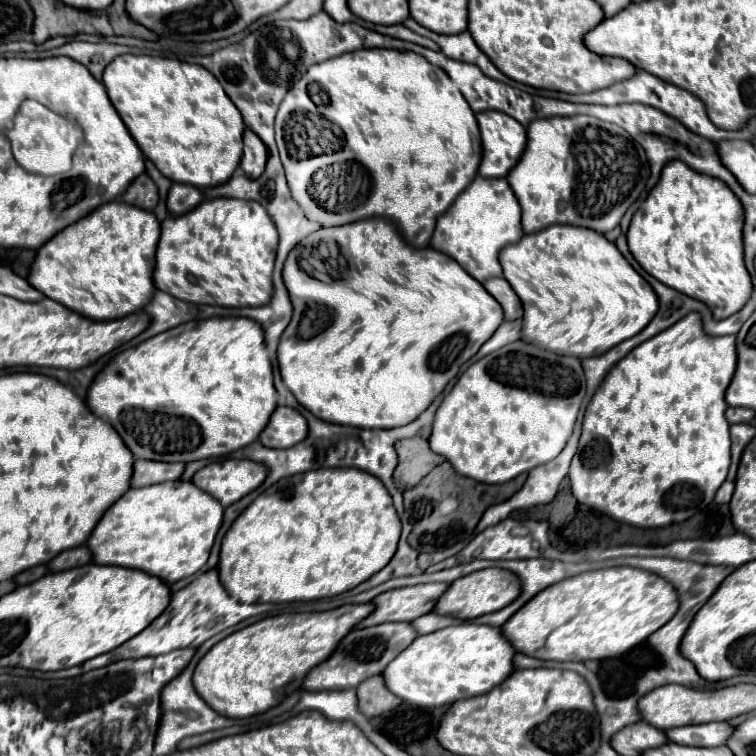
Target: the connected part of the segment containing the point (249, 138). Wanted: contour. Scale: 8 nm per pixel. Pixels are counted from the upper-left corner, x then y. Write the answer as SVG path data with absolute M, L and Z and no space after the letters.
M245 129L243 143L245 147L243 147L243 157L241 157L241 169L249 179L257 179L265 171L267 147L251 129Z

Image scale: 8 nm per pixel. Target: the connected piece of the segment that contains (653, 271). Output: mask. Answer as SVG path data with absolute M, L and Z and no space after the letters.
M671 161L663 167L659 183L649 191L647 199L633 215L627 231L627 243L637 263L649 275L679 293L703 301L711 309L715 319L725 319L737 313L749 301L753 291L751 277L743 263L741 233L743 207L735 193L723 181L709 175L699 175L697 171L691 171L691 167L687 167L685 163Z

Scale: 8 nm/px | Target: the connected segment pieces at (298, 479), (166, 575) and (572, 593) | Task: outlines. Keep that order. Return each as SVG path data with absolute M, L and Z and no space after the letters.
M315 469L315 471L307 471L307 473L299 473L293 475L273 487L269 487L263 495L259 495L239 517L237 521L231 525L231 529L227 531L223 545L221 545L221 555L219 555L219 577L223 587L229 591L231 597L235 597L241 603L289 603L289 601L313 601L313 599L323 599L323 597L333 597L339 593L345 593L353 587L357 587L359 583L367 581L371 575L375 575L377 571L381 571L389 561L391 555L395 555L397 551L397 543L399 543L399 535L401 535L401 521L397 517L397 511L393 507L393 499L391 495L385 491L383 483L361 469Z
M191 481L157 483L129 489L113 503L91 533L87 547L95 563L139 569L165 583L175 583L197 573L207 563L221 523L223 505Z
M633 567L587 571L543 589L527 601L503 627L515 651L543 661L611 659L639 645L677 611L679 599L671 583Z

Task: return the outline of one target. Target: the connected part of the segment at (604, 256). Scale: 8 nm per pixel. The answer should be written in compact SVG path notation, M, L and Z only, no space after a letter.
M555 225L543 231L525 235L519 243L507 245L499 255L503 277L523 303L521 339L535 343L557 355L575 355L579 359L601 355L621 341L637 335L659 309L659 301L651 285L627 263L615 243L607 241L597 231L571 225Z

